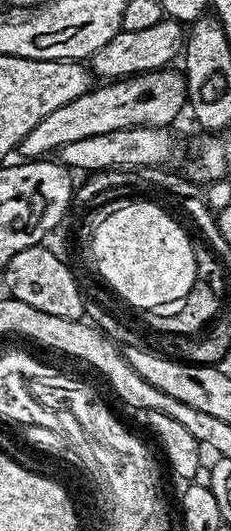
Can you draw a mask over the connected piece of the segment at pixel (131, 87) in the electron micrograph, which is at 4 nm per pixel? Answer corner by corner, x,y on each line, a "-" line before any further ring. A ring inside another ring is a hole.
167,67
157,69
151,73
137,73
135,77
114,79
109,83
102,83
99,87
92,87
89,92
72,99
72,103
64,103
64,107
56,107
52,115
44,115
32,131
28,131
26,138
17,147
19,154
26,159
38,159
43,155
50,155
53,151
61,151
68,143
76,143
76,139
88,139
88,135
108,135
108,131
120,131
132,127
148,127
160,129
173,126
173,121
187,108
186,78
178,69

